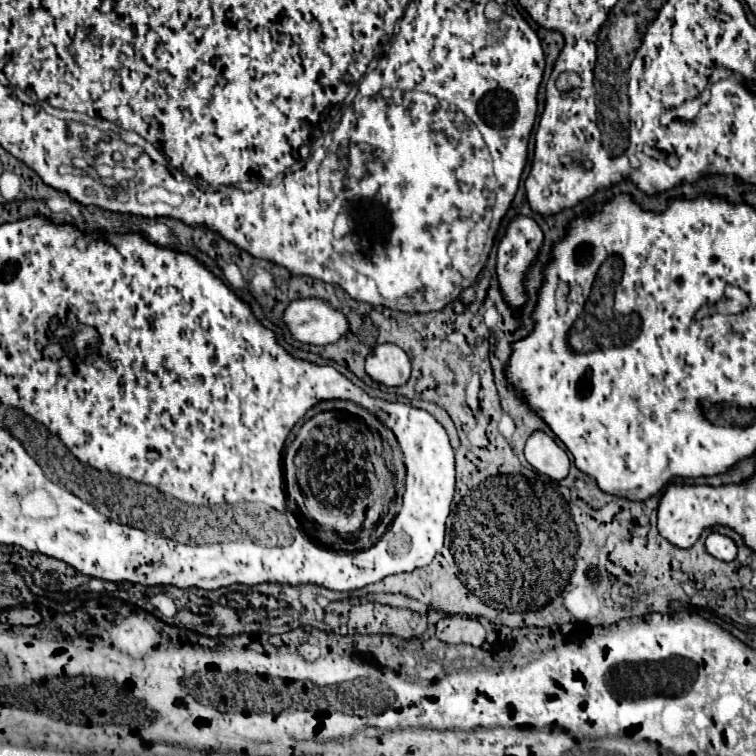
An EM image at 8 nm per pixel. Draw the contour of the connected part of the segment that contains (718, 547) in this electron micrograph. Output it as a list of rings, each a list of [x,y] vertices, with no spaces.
[[[712,532],[706,538],[706,550],[708,550],[708,554],[712,554],[714,558],[724,560],[724,562],[732,562],[736,558],[734,542],[728,536],[722,536],[718,532]]]

